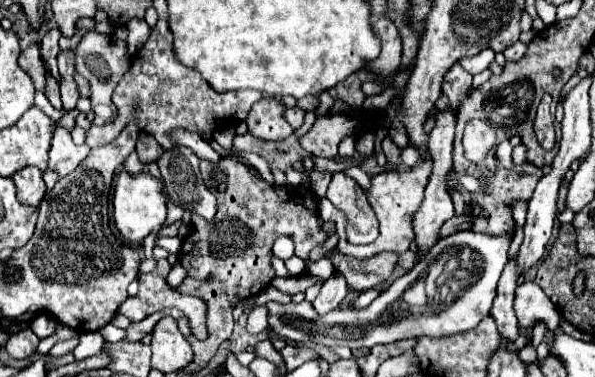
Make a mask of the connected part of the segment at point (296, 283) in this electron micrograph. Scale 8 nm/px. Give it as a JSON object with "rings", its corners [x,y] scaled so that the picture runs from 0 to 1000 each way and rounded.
{"rings":[[[503,727],[503,732],[492,732],[492,737],[459,737],[455,759],[476,780],[499,780],[499,775],[513,775],[519,759],[529,759],[529,753],[543,753],[546,743],[536,737],[536,732],[526,732],[526,727]]]}

